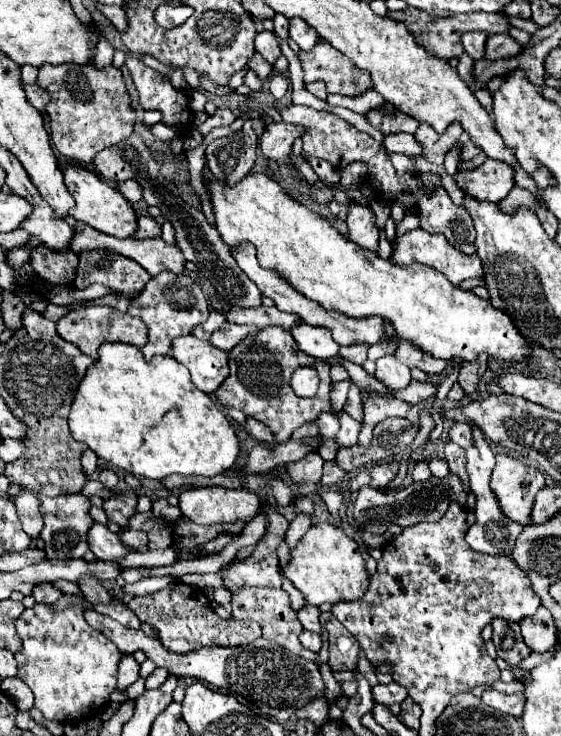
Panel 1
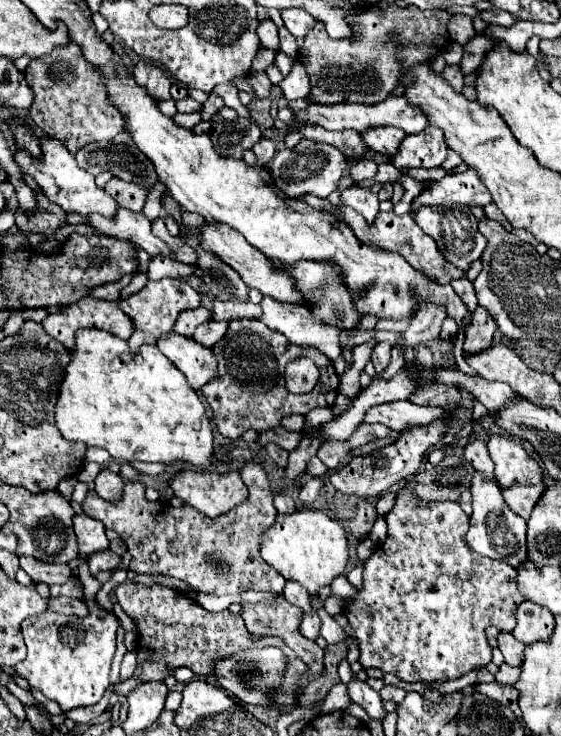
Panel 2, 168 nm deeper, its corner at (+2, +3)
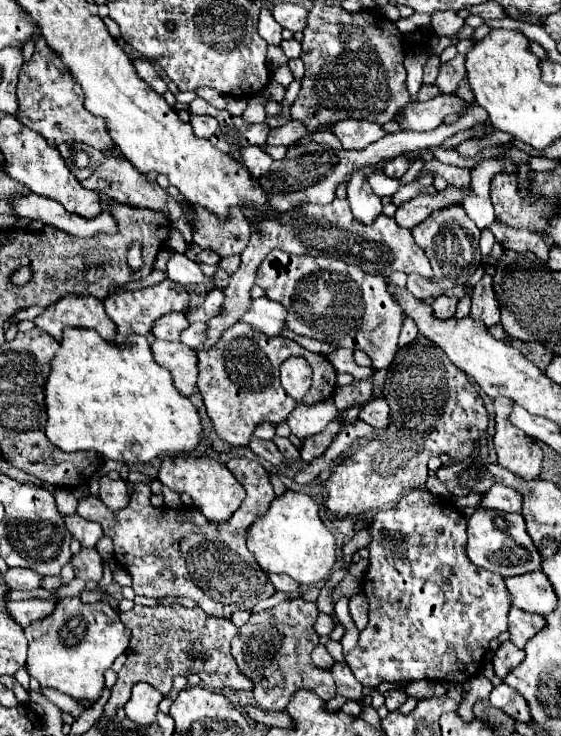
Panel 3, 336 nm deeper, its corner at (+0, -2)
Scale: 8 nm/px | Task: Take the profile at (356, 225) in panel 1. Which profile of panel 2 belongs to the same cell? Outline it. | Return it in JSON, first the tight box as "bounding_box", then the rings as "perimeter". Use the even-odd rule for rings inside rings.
{"bounding_box":[341,187,379,223],"perimeter":[[[347,187],[341,193],[341,203],[361,213],[367,223],[373,223],[375,215],[379,213],[377,195],[373,195],[369,189],[363,189],[363,187]]]}

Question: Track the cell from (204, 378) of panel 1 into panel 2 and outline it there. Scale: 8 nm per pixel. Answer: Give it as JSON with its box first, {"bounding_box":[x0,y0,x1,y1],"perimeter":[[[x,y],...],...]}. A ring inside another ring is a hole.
{"bounding_box":[157,331,217,391],"perimeter":[[[171,331],[157,341],[157,347],[179,371],[183,371],[195,391],[217,375],[217,359],[213,351],[191,337]]]}

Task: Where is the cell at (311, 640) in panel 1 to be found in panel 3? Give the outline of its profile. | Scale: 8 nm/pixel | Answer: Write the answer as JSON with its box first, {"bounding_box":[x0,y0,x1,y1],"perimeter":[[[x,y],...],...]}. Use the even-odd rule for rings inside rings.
{"bounding_box":[315,614,333,636],"perimeter":[[[321,614],[319,618],[317,618],[317,622],[315,622],[315,632],[319,634],[319,636],[327,636],[327,634],[331,634],[331,630],[333,630],[333,620],[331,620],[331,616],[327,616],[327,614]]]}

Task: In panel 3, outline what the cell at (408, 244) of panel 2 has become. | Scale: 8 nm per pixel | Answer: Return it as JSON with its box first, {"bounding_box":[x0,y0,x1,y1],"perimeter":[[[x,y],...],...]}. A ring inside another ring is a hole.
{"bounding_box":[199,198,431,350],"perimeter":[[[335,198],[331,204],[327,206],[315,206],[315,204],[303,204],[297,206],[293,210],[287,210],[285,214],[277,216],[277,218],[263,218],[253,230],[251,230],[251,238],[247,248],[241,252],[241,266],[237,272],[231,274],[229,286],[223,290],[225,292],[225,302],[221,306],[221,312],[217,316],[213,316],[211,320],[207,320],[207,340],[203,342],[199,350],[209,350],[217,344],[219,336],[231,326],[235,324],[241,314],[247,310],[247,304],[251,302],[251,294],[249,290],[255,284],[255,272],[259,268],[259,264],[263,262],[263,256],[267,256],[267,252],[271,248],[283,248],[285,252],[291,254],[309,254],[309,256],[327,256],[327,258],[335,258],[335,260],[343,260],[349,264],[359,266],[363,272],[371,272],[371,274],[381,274],[385,278],[389,278],[395,270],[401,270],[405,274],[421,274],[425,278],[431,278],[431,266],[429,260],[425,256],[425,252],[413,242],[413,236],[407,228],[397,226],[395,218],[389,218],[385,214],[377,216],[373,220],[371,226],[359,224],[349,210],[349,202],[347,200],[339,200]]]}

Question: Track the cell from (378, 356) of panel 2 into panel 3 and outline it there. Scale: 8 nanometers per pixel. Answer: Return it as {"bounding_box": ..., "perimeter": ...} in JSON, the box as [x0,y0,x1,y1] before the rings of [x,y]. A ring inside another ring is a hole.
{"bounding_box":[255,250,403,370],"perimeter":[[[271,250],[265,260],[259,264],[255,284],[265,290],[265,296],[273,302],[279,302],[287,310],[285,326],[295,334],[315,338],[325,344],[333,344],[337,348],[363,350],[375,370],[387,368],[397,352],[397,338],[403,324],[403,310],[387,292],[387,282],[379,274],[367,274],[353,264],[345,264],[343,260],[333,260],[325,256],[295,256],[283,250]]]}

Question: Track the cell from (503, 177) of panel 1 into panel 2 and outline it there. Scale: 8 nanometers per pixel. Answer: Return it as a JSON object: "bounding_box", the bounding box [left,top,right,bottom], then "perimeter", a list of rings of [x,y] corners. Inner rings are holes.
{"bounding_box":[413,167,491,209],"perimeter":[[[467,167],[463,173],[447,173],[441,181],[435,181],[427,191],[413,199],[413,209],[421,205],[443,205],[443,203],[461,203],[461,205],[479,205],[485,207],[491,201],[491,195],[481,181],[479,173]]]}

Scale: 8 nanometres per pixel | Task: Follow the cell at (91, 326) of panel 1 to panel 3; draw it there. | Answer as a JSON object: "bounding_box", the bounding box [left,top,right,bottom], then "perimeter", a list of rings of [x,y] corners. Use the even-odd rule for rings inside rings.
{"bounding_box":[35,296,115,342],"perimeter":[[[63,296],[35,320],[35,326],[51,334],[57,342],[61,340],[63,328],[77,326],[77,328],[91,328],[99,332],[103,340],[115,338],[115,324],[103,310],[103,302],[95,296]]]}

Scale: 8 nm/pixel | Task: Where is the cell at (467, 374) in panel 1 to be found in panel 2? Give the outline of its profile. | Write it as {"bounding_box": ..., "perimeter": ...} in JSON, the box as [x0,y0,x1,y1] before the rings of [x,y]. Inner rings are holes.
{"bounding_box":[463,307,497,355],"perimeter":[[[477,307],[471,315],[471,327],[465,331],[463,351],[467,355],[475,355],[479,351],[489,349],[495,331],[497,325],[493,323],[493,319],[489,319],[489,313],[483,307]]]}

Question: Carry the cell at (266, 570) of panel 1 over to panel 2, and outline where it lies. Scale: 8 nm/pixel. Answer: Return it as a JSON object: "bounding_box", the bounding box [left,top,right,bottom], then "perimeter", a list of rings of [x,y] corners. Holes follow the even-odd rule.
{"bounding_box":[81,463,285,595],"perimeter":[[[249,463],[239,473],[241,473],[243,483],[249,487],[249,499],[237,505],[235,509],[231,509],[229,513],[213,517],[213,519],[207,515],[201,515],[199,511],[193,511],[193,507],[189,505],[173,507],[171,503],[163,503],[163,501],[149,503],[145,499],[145,487],[141,483],[127,483],[125,495],[121,497],[121,501],[103,501],[99,499],[99,495],[95,495],[95,491],[89,491],[81,505],[89,517],[99,519],[107,529],[113,529],[119,533],[119,537],[127,543],[129,553],[133,555],[129,569],[137,573],[177,577],[177,579],[187,581],[199,593],[213,593],[213,595],[237,595],[247,589],[281,593],[285,587],[283,575],[279,575],[273,567],[269,567],[269,563],[265,563],[259,555],[261,537],[275,523],[275,517],[277,517],[277,509],[273,507],[273,491],[269,487],[265,471],[259,465]],[[151,553],[157,555],[157,561],[151,559]]]}

